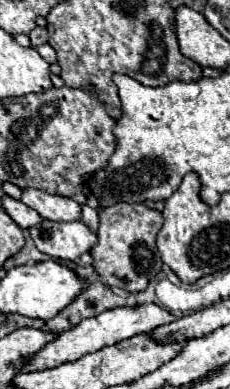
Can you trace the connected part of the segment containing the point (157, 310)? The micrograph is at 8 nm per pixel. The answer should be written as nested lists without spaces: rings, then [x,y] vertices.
[[[139,304],[139,306],[121,306],[121,308],[113,308],[113,310],[107,310],[99,316],[93,316],[93,318],[87,318],[83,320],[79,326],[67,330],[67,332],[61,332],[51,344],[47,344],[47,348],[43,348],[43,352],[39,352],[39,356],[33,356],[31,360],[27,360],[27,364],[23,366],[23,372],[35,372],[35,370],[43,370],[43,368],[55,368],[63,362],[73,362],[73,360],[79,360],[81,356],[85,354],[91,354],[91,352],[97,352],[105,346],[113,346],[121,340],[127,340],[131,336],[137,336],[137,334],[143,334],[143,332],[151,332],[163,324],[169,324],[177,320],[177,316],[173,316],[171,312],[167,312],[165,308],[157,306],[157,304]]]

